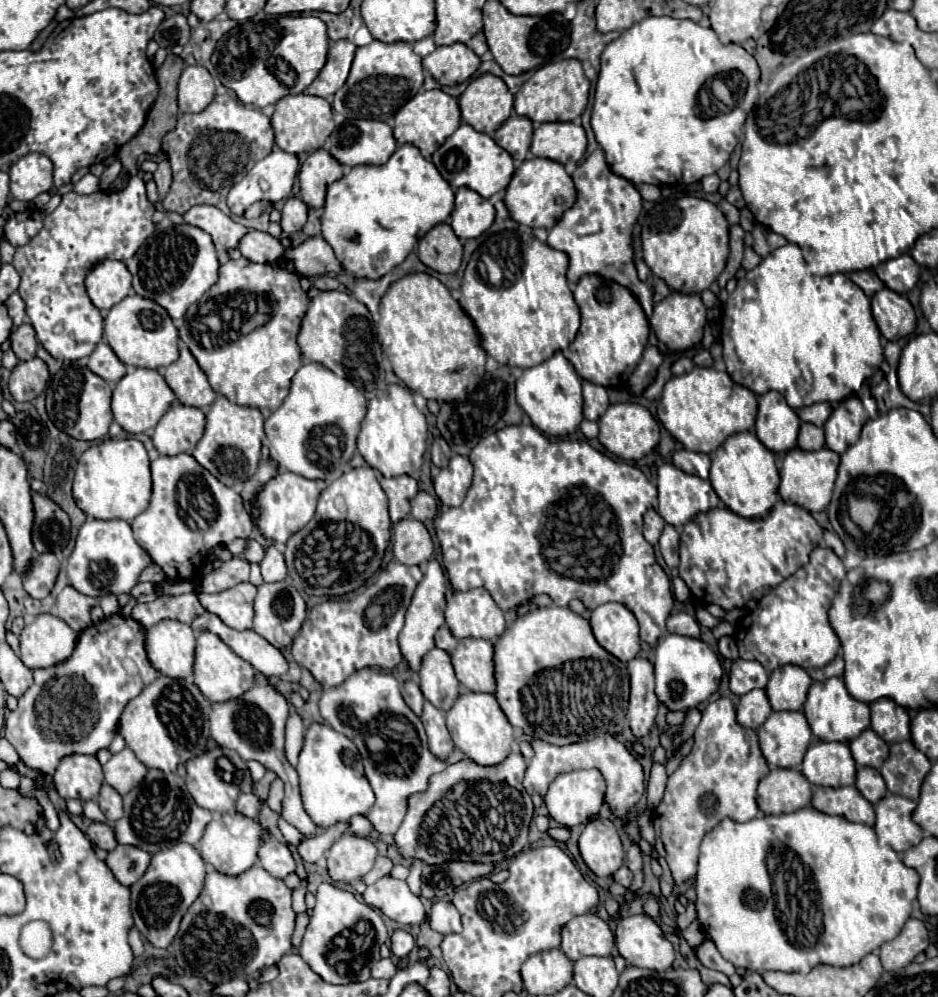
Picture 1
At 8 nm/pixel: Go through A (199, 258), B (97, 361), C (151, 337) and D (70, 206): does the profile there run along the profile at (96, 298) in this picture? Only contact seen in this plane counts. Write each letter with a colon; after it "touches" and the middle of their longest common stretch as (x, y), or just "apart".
A: touches (127, 268)
B: apart
C: touches (115, 304)
D: touches (85, 286)

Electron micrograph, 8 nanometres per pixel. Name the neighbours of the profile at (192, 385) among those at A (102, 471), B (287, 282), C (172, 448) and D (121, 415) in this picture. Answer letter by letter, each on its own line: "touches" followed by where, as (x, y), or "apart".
A: apart
B: touches (200, 367)
C: touches (192, 406)
D: touches (168, 384)

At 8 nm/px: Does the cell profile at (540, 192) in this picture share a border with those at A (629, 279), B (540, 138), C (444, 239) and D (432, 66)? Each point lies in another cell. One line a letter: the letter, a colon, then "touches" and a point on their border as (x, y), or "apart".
A: touches (570, 205)
B: touches (548, 158)
C: apart
D: apart

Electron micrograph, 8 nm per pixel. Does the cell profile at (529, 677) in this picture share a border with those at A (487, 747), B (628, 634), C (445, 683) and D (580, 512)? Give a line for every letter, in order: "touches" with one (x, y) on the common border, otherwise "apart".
A: touches (504, 712)
B: touches (602, 645)
C: apart
D: touches (559, 605)

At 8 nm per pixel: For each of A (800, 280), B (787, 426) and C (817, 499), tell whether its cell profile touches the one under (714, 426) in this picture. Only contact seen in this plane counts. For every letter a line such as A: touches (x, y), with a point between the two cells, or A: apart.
A: touches (739, 384)
B: touches (756, 413)
C: apart

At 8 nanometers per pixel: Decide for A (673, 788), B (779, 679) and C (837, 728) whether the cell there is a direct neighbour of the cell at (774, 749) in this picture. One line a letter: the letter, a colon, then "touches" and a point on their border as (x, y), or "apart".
A: touches (761, 750)
B: touches (787, 710)
C: touches (808, 724)

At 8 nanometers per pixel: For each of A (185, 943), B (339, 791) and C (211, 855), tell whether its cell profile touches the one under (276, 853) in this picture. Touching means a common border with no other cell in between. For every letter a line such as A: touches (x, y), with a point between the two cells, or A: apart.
A: touches (269, 872)
B: apart
C: touches (258, 849)

